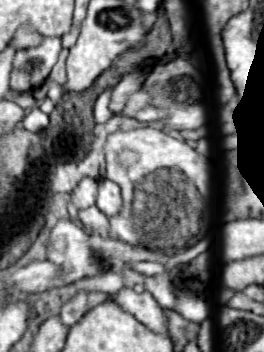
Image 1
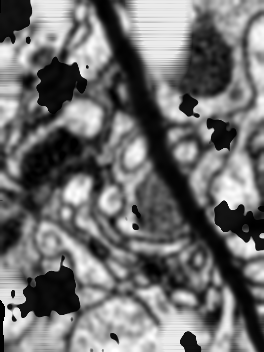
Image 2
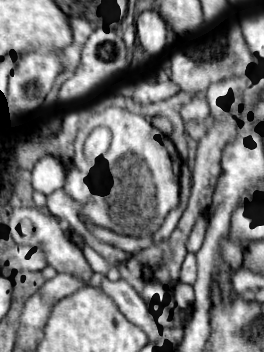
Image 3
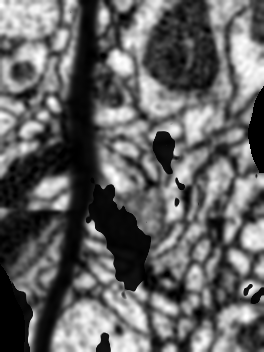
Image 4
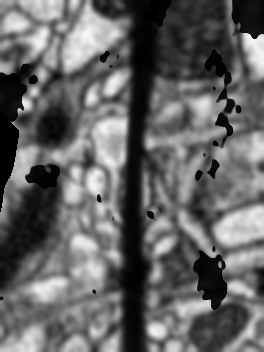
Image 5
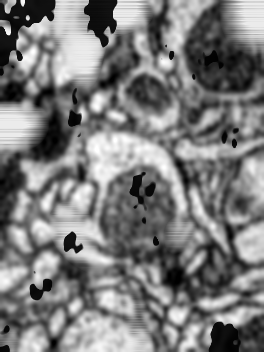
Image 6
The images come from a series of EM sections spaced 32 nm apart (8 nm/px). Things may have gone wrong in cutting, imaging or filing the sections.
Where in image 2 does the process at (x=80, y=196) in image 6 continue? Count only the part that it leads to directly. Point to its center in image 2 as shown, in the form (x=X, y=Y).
(x=109, y=199)

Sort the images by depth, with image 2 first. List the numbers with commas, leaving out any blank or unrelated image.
2, 3, 4, 1, 5, 6

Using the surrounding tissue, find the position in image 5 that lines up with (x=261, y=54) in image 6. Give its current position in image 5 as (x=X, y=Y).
(x=241, y=41)

